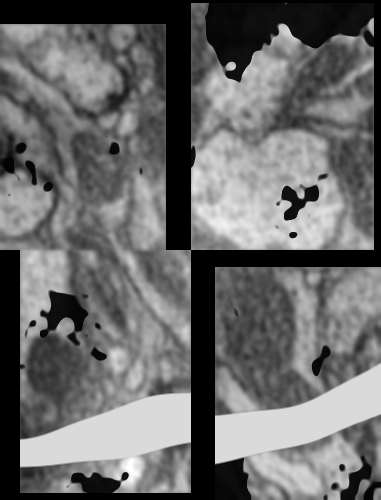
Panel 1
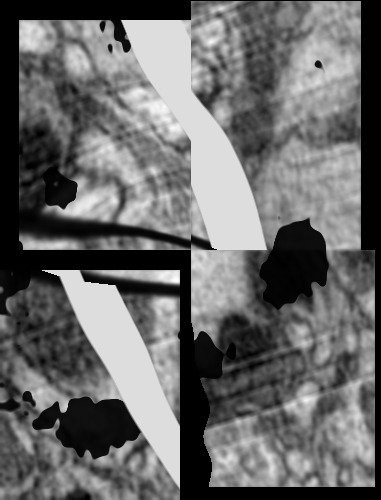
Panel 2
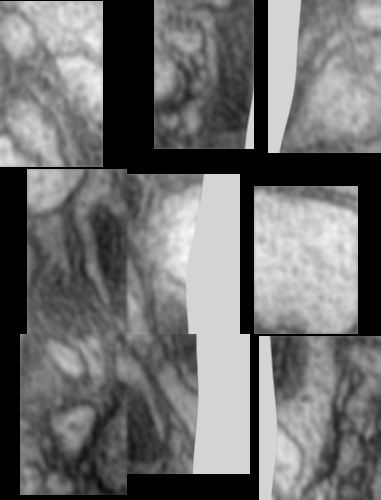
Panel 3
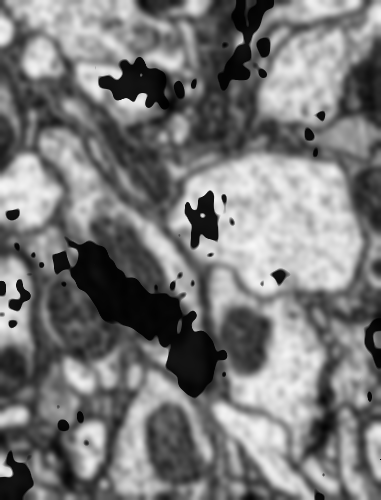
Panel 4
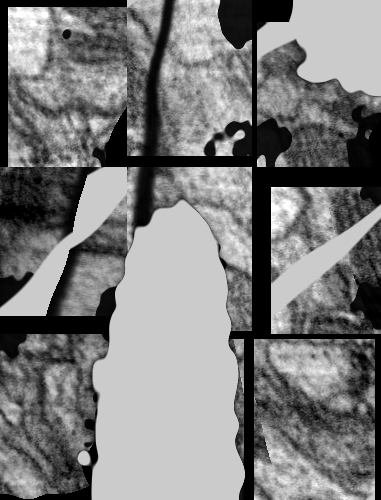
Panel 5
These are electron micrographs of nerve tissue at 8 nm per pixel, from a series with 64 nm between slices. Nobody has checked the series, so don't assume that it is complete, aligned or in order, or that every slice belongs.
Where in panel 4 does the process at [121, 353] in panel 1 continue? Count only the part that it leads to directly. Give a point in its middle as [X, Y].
[85, 381]

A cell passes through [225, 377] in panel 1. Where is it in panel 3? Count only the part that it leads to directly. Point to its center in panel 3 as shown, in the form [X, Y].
[283, 458]

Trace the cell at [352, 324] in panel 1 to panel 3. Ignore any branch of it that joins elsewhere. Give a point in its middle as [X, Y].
[380, 365]

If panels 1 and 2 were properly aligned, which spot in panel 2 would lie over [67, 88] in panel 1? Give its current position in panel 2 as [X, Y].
[152, 121]

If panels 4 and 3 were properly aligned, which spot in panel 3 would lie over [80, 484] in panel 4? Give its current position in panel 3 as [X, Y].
[63, 467]

